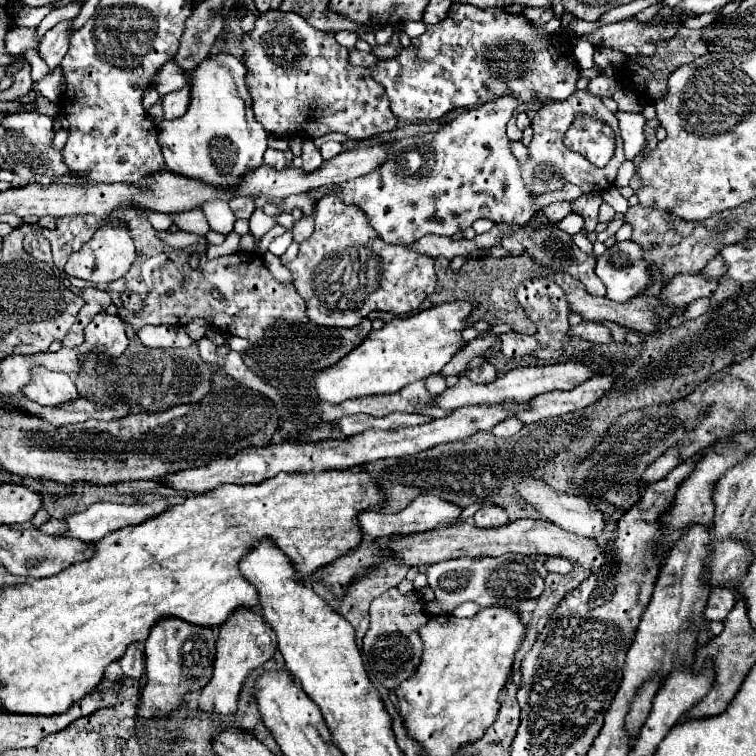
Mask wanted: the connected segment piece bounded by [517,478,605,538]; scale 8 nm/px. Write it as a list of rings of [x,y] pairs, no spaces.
[[[523,478],[523,484],[517,484],[517,490],[519,490],[521,498],[525,498],[529,504],[533,504],[543,514],[545,520],[553,522],[555,526],[563,528],[565,532],[571,532],[575,536],[597,538],[605,528],[603,512],[595,504],[589,504],[585,498],[579,498],[579,496],[569,496],[565,492],[557,492],[557,490],[553,490],[551,486],[547,486],[539,478],[533,478],[533,480]]]

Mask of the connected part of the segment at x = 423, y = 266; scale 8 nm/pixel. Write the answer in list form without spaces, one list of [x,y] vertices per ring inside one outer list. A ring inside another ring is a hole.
[[[327,194],[315,206],[315,232],[307,242],[301,244],[299,254],[287,264],[293,284],[301,298],[307,304],[307,316],[319,326],[335,326],[349,328],[357,326],[369,312],[383,310],[395,316],[411,314],[421,306],[421,302],[435,288],[435,268],[433,258],[421,256],[407,246],[393,246],[381,242],[373,228],[365,222],[365,214],[355,206],[345,206],[341,198]]]

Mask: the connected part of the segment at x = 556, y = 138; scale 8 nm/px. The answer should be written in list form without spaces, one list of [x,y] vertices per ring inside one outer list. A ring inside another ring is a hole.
[[[577,90],[577,94],[573,94],[573,98],[569,98],[569,102],[557,102],[557,104],[551,104],[551,106],[541,106],[531,122],[531,128],[533,128],[533,140],[529,144],[529,160],[525,164],[521,164],[521,170],[523,170],[523,178],[525,178],[525,184],[535,192],[535,194],[543,194],[543,192],[553,192],[553,190],[559,190],[563,188],[565,184],[575,184],[579,186],[583,192],[601,192],[609,186],[613,186],[615,182],[615,176],[617,176],[617,170],[619,166],[623,164],[625,156],[623,156],[623,140],[621,140],[621,132],[619,132],[619,126],[617,126],[617,118],[613,112],[609,112],[605,108],[605,104],[601,102],[599,96],[591,94],[589,90]],[[577,112],[585,112],[585,114],[593,114],[595,118],[601,118],[603,122],[609,122],[609,126],[613,128],[615,132],[615,138],[617,138],[617,148],[615,148],[615,156],[613,156],[613,162],[609,162],[609,166],[605,168],[595,168],[593,164],[589,164],[589,160],[581,158],[581,154],[577,152],[571,152],[565,148],[563,144],[563,134],[565,130],[571,126],[573,118]],[[541,168],[547,168],[551,172],[551,180],[547,184],[543,184],[541,180],[537,180],[535,172],[541,170]]]

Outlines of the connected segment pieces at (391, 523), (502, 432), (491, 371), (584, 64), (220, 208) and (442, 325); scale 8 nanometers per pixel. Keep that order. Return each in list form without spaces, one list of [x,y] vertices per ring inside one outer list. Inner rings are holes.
[[[421,496],[397,514],[383,514],[379,510],[363,512],[359,516],[359,522],[365,534],[373,538],[383,538],[393,534],[425,532],[437,526],[451,526],[459,520],[461,510],[463,508],[437,496]]]
[[[507,418],[505,422],[501,422],[501,424],[497,424],[497,426],[493,428],[493,434],[495,434],[497,438],[511,438],[511,436],[515,436],[521,428],[523,428],[523,424],[521,424],[517,418]]]
[[[485,362],[485,364],[479,366],[479,368],[467,370],[465,376],[467,376],[471,382],[475,382],[475,384],[487,384],[487,382],[493,382],[493,380],[497,378],[497,370],[495,370],[495,366],[493,366],[491,362]]]
[[[587,38],[575,40],[575,58],[581,68],[593,68],[593,64],[595,64],[593,52],[595,52],[595,46]]]
[[[225,196],[225,198],[201,204],[201,210],[205,212],[211,230],[219,232],[219,234],[225,234],[225,236],[229,232],[233,232],[233,224],[235,224],[235,214],[229,208],[229,200],[231,198]]]
[[[455,300],[421,310],[415,316],[385,322],[381,330],[369,332],[365,342],[351,350],[343,360],[313,376],[317,396],[323,402],[341,404],[361,396],[393,394],[415,380],[425,380],[427,376],[441,372],[455,352],[467,344],[461,332],[467,328],[473,308],[473,302],[469,300]]]

